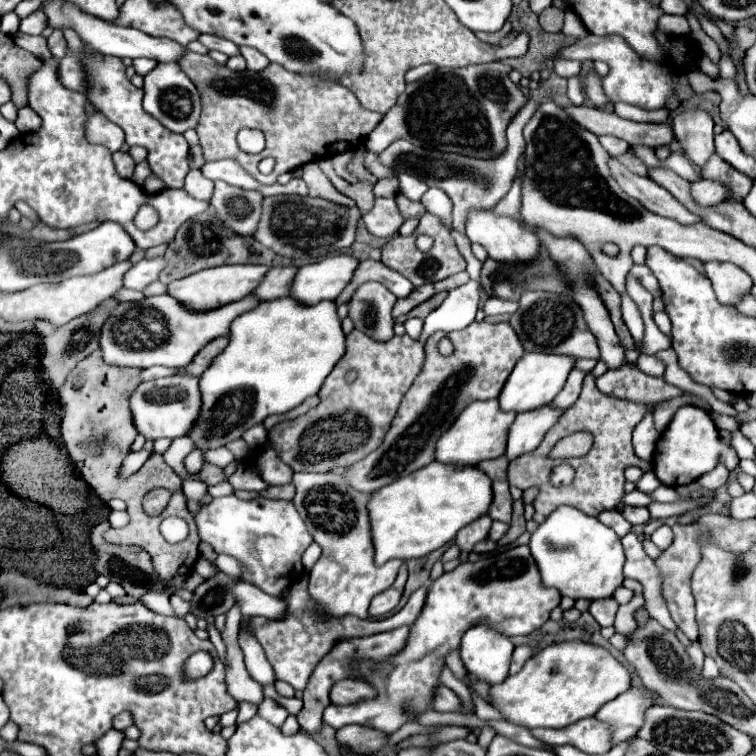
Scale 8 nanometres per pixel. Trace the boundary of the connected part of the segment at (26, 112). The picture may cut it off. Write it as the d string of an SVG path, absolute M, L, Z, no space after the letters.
M24 106L24 108L20 108L20 112L18 112L18 118L16 118L16 128L20 130L20 132L32 132L32 130L38 130L40 128L40 116L34 112L34 110L30 110L28 106Z

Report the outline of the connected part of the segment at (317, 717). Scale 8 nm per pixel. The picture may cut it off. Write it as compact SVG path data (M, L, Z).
M400 626L396 630L390 630L390 632L382 632L382 634L372 634L372 636L362 636L362 638L352 638L352 640L340 640L316 666L314 674L310 676L308 680L308 686L304 688L304 708L296 714L298 718L298 724L304 732L308 734L314 734L314 732L320 732L322 728L322 712L324 708L330 704L330 690L332 686L338 682L338 680L344 680L344 678L356 678L356 668L352 668L352 662L354 660L372 660L376 664L382 664L382 662L388 662L392 656L396 656L400 650L404 650L406 646L406 640L410 636L410 626Z

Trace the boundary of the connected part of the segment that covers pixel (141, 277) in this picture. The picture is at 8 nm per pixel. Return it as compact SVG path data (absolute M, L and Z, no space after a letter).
M158 256L158 258L144 258L142 262L134 264L132 270L126 272L124 276L124 286L130 290L144 290L148 284L152 284L154 280L158 280L160 272L166 268L166 258Z

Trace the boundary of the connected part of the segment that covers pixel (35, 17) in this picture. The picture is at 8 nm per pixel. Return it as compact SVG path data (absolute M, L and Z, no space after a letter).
M42 10L32 12L30 16L22 18L22 22L20 22L20 30L26 34L42 34L42 30L46 26L48 26L48 20L46 20L46 14Z

